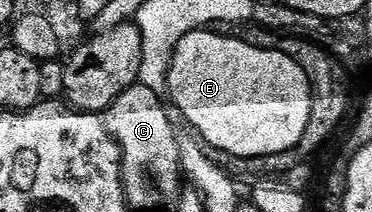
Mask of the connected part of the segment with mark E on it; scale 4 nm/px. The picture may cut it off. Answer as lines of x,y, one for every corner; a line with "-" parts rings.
205,28
195,29
194,32
184,35
184,39
180,39
180,43
174,49
174,58
170,64
170,92
168,94
173,108
180,110
186,117
188,123
194,127
198,127
200,129
200,135
204,135
204,138
213,147
218,147
222,151
231,152
234,156
243,158
267,157
268,155
276,155
289,149
295,149
300,143
300,139
304,135
304,131
314,115
314,94
310,84
310,77
303,71
301,63
294,60
291,54
281,53
278,49
261,49
260,46
250,45
237,35
225,37
222,33
214,32
218,31
207,31

